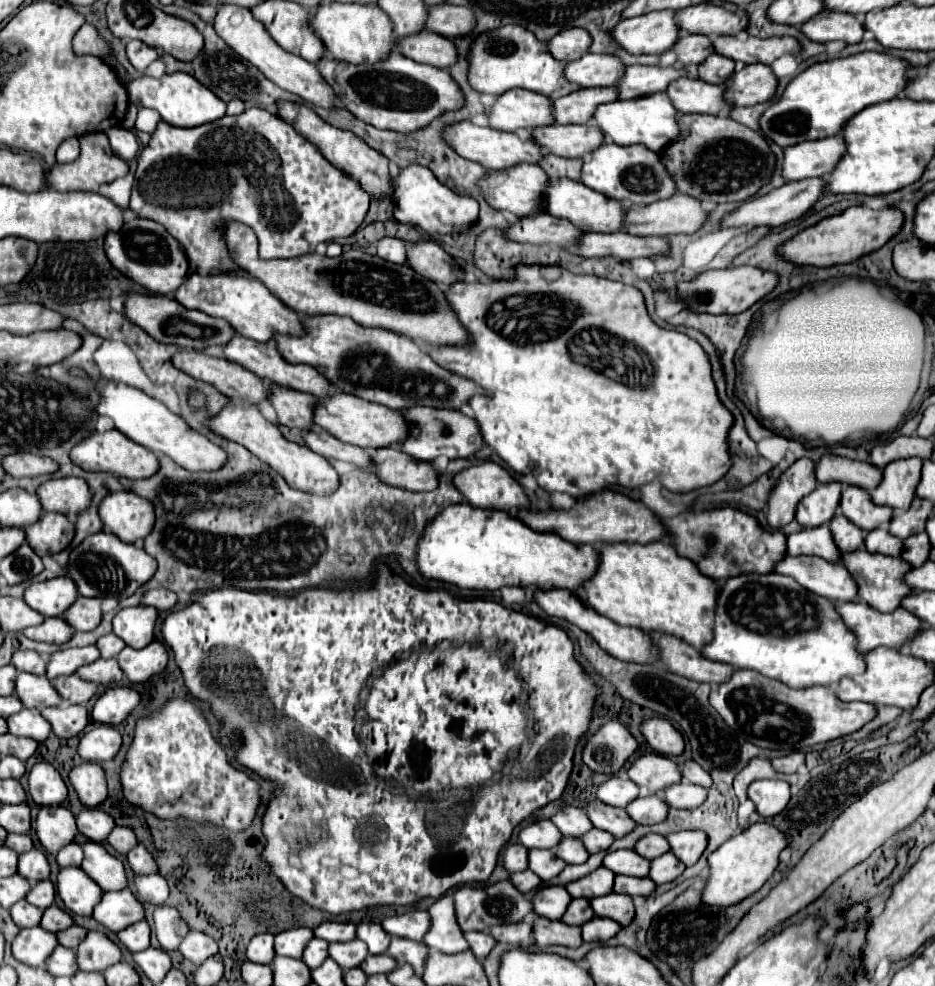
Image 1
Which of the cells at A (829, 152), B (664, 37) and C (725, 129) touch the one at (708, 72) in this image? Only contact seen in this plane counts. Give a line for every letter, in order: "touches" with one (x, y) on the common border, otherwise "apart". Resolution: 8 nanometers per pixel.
A: apart
B: apart
C: apart

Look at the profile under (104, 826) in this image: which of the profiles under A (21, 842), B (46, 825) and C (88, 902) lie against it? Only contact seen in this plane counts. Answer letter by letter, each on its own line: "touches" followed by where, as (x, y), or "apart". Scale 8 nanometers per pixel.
A: apart
B: touches (76, 823)
C: apart

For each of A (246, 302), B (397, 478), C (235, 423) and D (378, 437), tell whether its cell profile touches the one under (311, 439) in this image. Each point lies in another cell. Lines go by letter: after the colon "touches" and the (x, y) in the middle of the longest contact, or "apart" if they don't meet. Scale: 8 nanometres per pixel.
A: apart
B: touches (371, 459)
C: touches (319, 454)
D: touches (343, 441)

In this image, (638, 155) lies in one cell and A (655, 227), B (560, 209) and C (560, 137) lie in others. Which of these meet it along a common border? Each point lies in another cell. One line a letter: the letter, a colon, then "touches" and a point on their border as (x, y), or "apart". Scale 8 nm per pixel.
A: touches (653, 202)
B: touches (603, 193)
C: touches (594, 149)

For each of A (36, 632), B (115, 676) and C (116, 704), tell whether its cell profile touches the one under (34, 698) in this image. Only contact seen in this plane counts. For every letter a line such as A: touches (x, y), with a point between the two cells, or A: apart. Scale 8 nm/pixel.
A: apart
B: apart
C: apart

